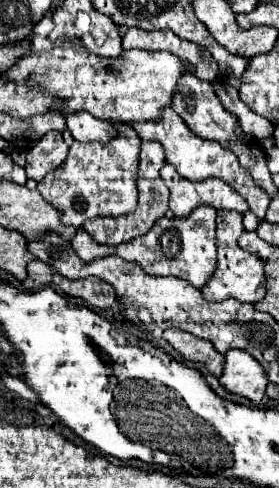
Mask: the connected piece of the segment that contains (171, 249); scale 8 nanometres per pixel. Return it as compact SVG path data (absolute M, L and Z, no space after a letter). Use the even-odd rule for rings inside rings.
M202 205L194 209L192 215L186 219L162 217L160 221L154 223L154 227L146 235L136 237L128 243L120 243L116 247L100 245L84 229L78 229L78 233L72 239L72 247L84 263L94 261L96 257L118 255L126 261L138 263L148 275L176 275L180 279L186 279L194 287L204 287L210 281L212 273L216 271L216 223L214 221L216 221L216 209Z

